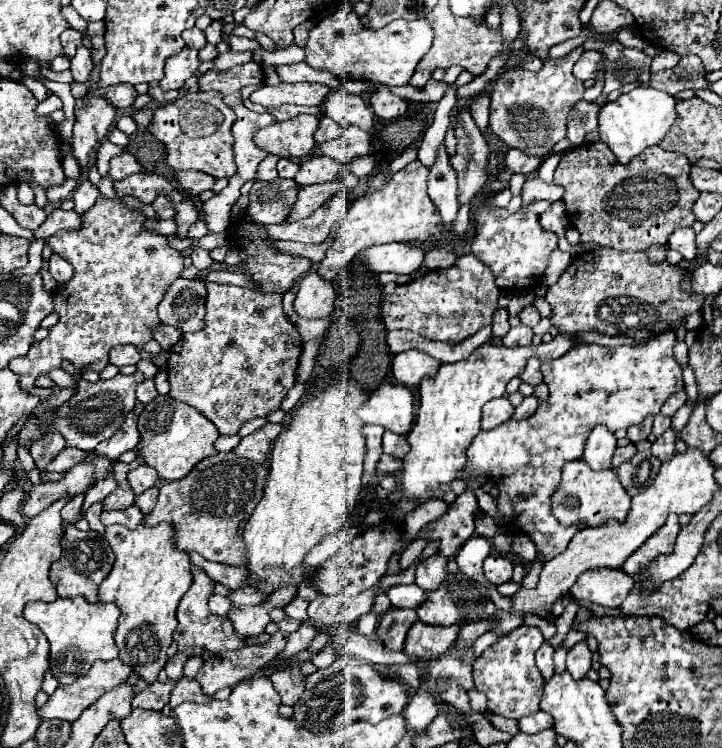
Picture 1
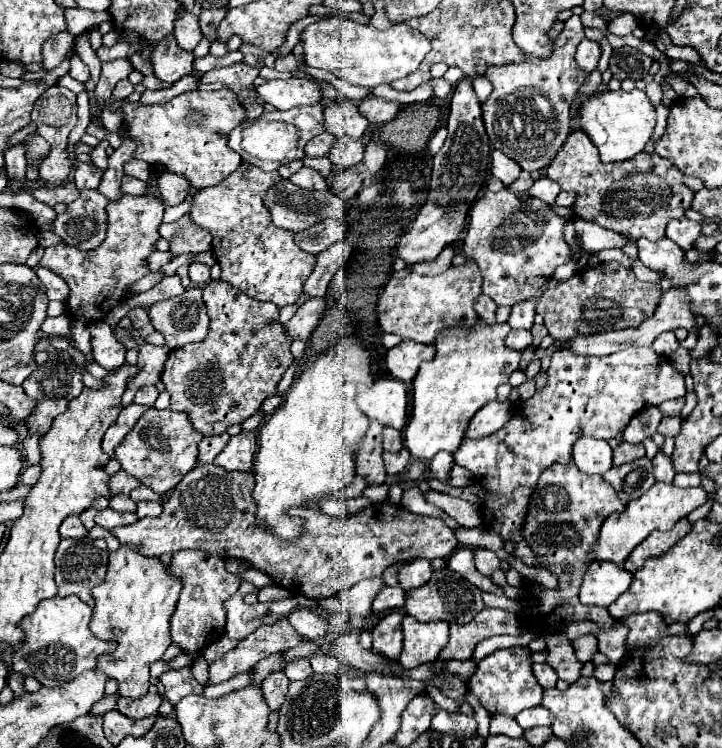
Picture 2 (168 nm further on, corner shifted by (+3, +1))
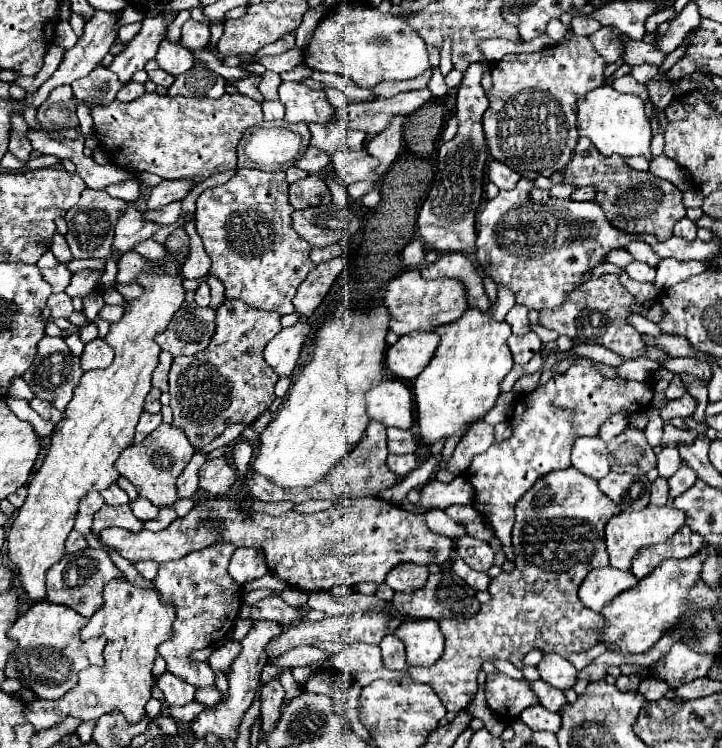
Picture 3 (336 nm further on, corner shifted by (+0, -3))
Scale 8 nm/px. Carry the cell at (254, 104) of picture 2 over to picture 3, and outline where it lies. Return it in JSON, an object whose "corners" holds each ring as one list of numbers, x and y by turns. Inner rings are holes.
{"corners":[[251,73,249,77,245,77,245,79,241,79,241,81,233,83,233,85,237,87,237,91,239,91,239,93,243,93,243,95,249,95,249,97,251,97,251,99,255,99,255,101,261,101,263,97,261,97,261,93,257,91,257,85,259,85,259,81,261,81,261,75,255,75,255,73]]}

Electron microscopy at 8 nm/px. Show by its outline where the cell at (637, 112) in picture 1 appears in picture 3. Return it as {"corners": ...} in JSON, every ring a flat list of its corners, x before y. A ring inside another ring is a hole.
{"corners":[[601,85,599,89,593,89,585,95,581,95,577,99,577,131,579,137,587,137,595,149,601,155,621,155,621,157,635,157,635,155,643,155,649,159,649,143,651,143,651,123,645,119,645,105,637,95,623,95,619,91,615,91,611,85]]}

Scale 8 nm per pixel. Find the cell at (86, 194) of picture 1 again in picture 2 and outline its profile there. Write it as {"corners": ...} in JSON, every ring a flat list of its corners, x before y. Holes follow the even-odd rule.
{"corners":[[76,161,76,171,74,171,74,181,80,191,84,189,98,189,102,179,102,171,94,163,80,163]]}

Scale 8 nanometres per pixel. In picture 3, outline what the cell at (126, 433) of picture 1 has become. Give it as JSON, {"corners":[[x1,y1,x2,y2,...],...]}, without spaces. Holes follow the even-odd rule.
{"corners":[[143,413,139,423,137,423,137,431,135,431,135,439,133,443,141,443,157,425,161,423,161,413,157,415,151,415,151,413]]}

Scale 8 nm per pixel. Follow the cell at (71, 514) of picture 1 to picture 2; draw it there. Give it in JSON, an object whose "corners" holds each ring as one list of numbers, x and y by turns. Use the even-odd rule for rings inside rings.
{"corners":[[70,515,68,519,64,519,64,523,60,525,60,535,62,537,84,537,86,529,80,523,80,515]]}

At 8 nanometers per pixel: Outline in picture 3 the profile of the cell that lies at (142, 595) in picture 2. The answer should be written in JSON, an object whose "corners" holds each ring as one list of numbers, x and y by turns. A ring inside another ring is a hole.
{"corners":[[111,581,103,591,105,605,87,621,81,629,81,637,105,637,105,667,87,667,79,673,79,685,65,697,55,701,35,699,27,707,27,721,35,731,49,729,61,723,63,717,75,717,79,721,97,721,101,715,119,711,127,723,137,723,145,717,145,705,151,699,151,687,155,683,151,675,153,661,157,657,157,645,171,637,171,623,175,611,171,605,163,605,155,589,139,589,129,581]]}

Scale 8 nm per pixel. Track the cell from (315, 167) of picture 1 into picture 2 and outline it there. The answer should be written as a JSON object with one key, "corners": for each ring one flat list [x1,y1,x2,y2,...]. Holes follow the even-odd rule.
{"corners":[[300,167,300,171,290,177,290,181,296,183,298,187,304,187,304,189,316,189,316,191,328,189,328,181,322,177,320,171,316,171,312,167]]}

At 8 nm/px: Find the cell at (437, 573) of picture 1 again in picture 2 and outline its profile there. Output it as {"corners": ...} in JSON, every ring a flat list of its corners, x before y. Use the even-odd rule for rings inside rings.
{"corners":[[416,559,416,561,410,561,410,563,404,565,404,567,400,569,400,573,398,573,400,587,404,587,406,591,428,583,430,577,432,577,430,559]]}

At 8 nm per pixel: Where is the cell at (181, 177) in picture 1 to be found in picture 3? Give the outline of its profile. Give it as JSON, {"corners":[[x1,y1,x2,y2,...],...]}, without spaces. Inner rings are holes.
{"corners":[[175,201,175,203,169,203,165,207,159,207,159,209,151,209,151,211,145,211,143,217,151,223,157,223,157,225,171,225,177,221,181,213,181,203]]}

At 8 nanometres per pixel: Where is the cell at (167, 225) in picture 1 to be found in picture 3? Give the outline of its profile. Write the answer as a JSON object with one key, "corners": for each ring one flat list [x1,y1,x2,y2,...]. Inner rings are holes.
{"corners":[[237,169,237,173,219,187,207,189,197,199,197,233,203,241,205,253,211,257,209,275,217,277,225,285,227,299,241,299,249,307,275,311,279,315,293,313,291,299,299,283,315,269,315,263,309,259,311,245,297,235,291,225,291,213,295,211,287,199,289,183,283,171,265,173,259,169]]}

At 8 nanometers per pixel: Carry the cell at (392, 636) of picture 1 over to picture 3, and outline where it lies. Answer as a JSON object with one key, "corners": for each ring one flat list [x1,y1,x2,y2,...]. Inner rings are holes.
{"corners":[[389,633,379,647,381,647,381,657,383,657,383,667,387,667,391,671,405,671,407,669,403,641,399,641,393,633]]}

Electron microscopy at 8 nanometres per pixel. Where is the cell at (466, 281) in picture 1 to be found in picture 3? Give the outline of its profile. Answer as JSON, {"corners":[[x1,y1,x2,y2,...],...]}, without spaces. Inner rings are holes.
{"corners":[[405,271,403,275,395,277,387,291,385,291,385,305,391,311,389,329,395,331,399,337,407,335,411,331,433,331,439,325,451,323,459,319,467,309,467,297,465,287,455,279,435,279,425,281,419,271]]}

